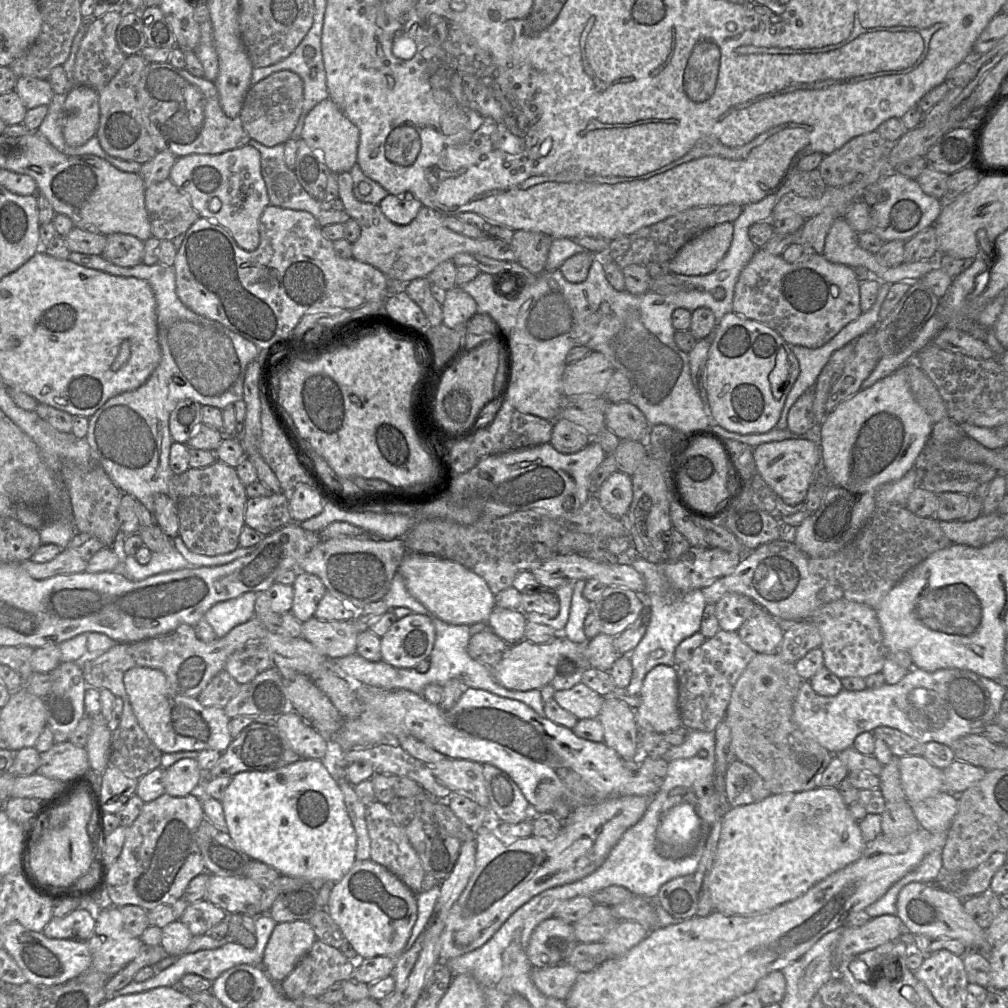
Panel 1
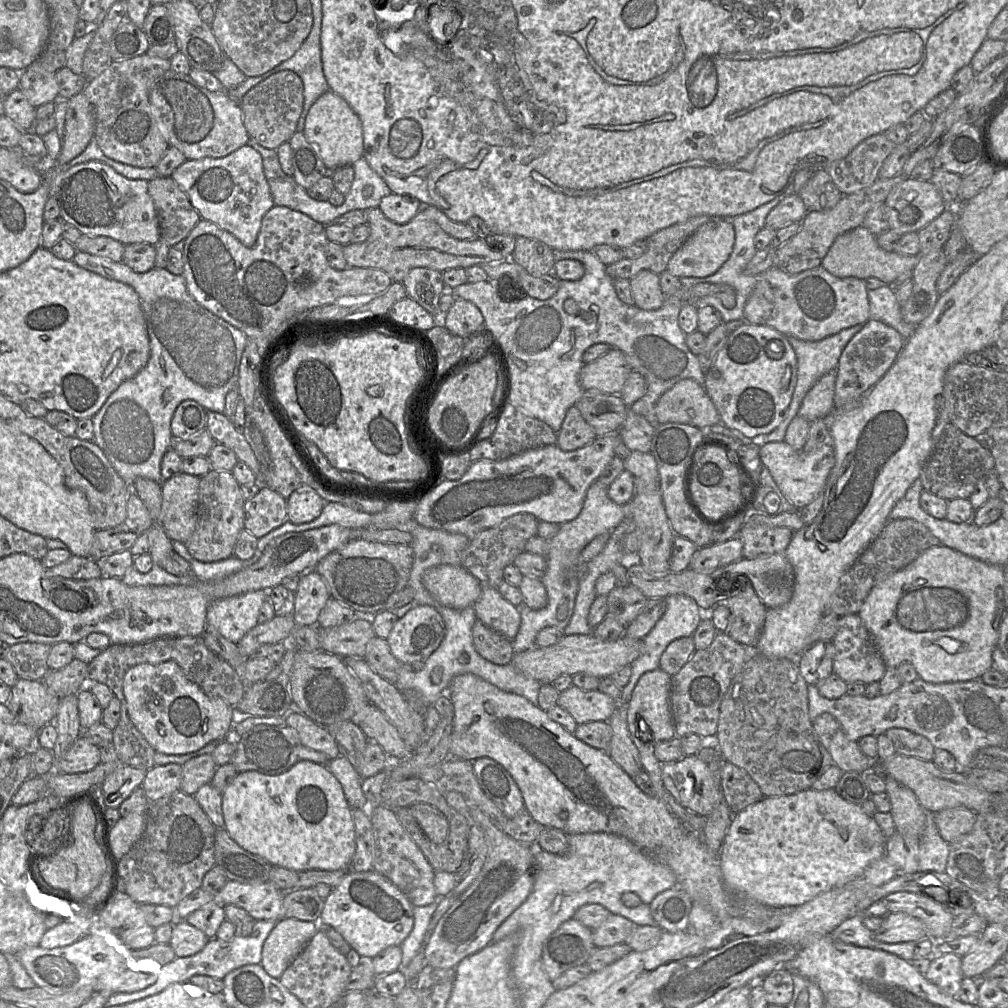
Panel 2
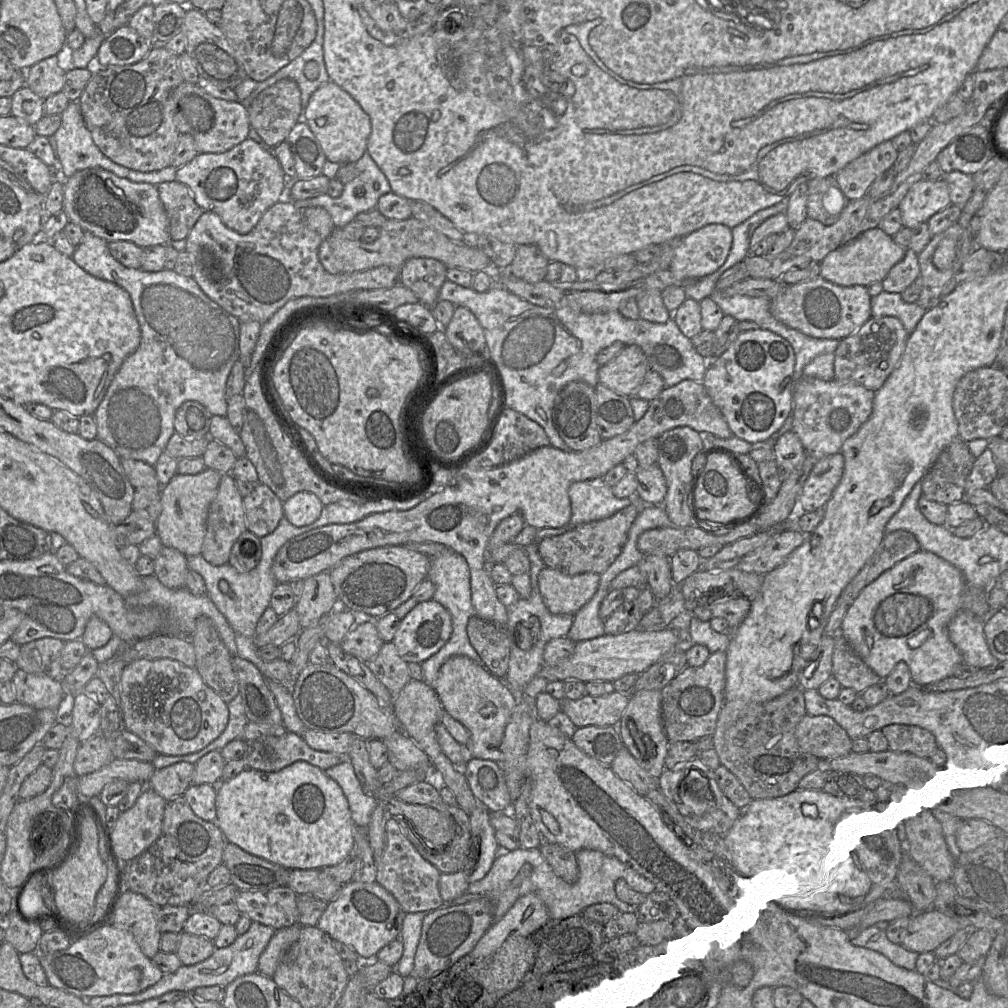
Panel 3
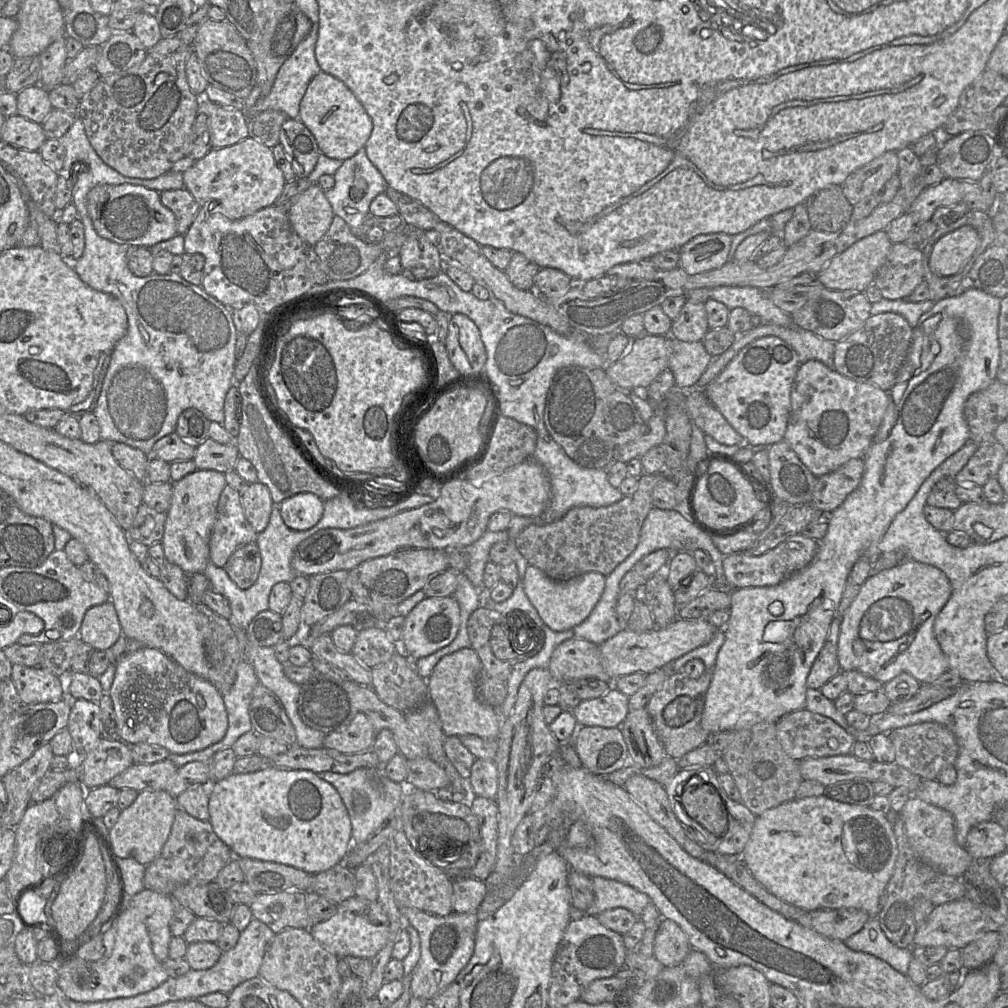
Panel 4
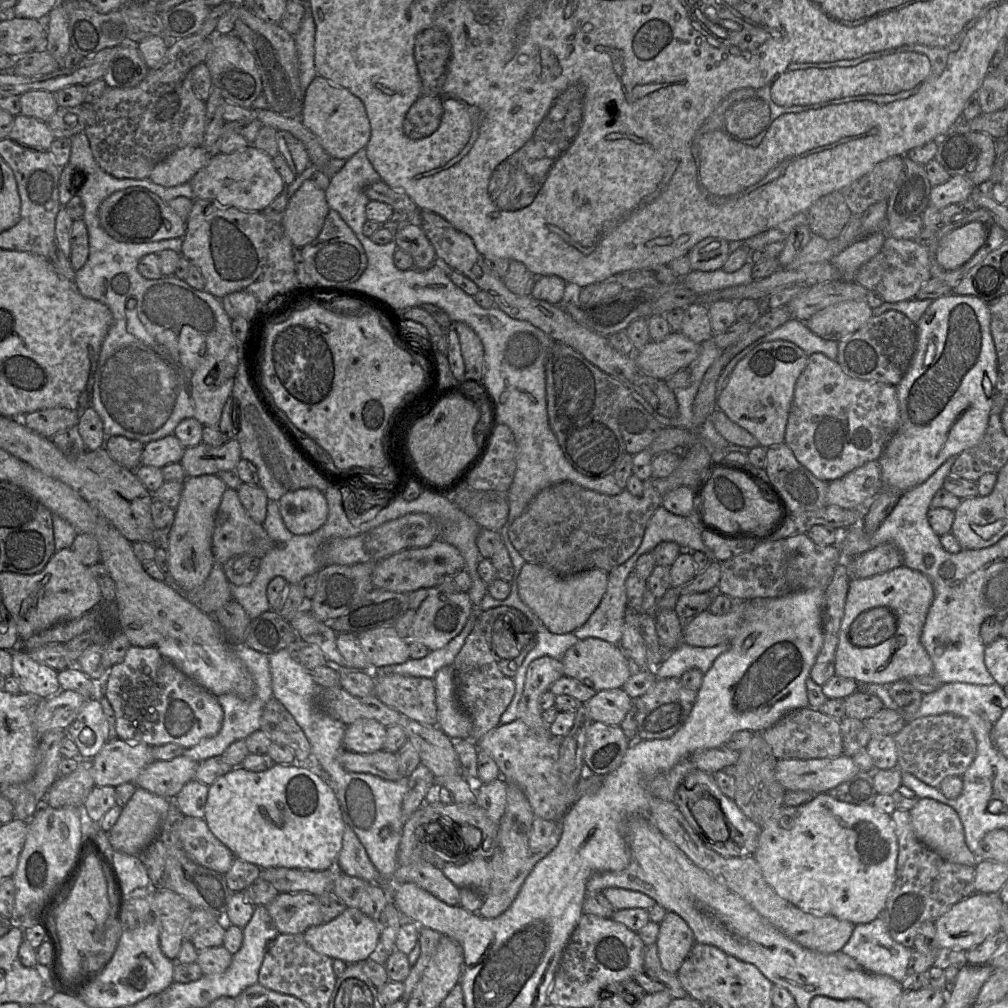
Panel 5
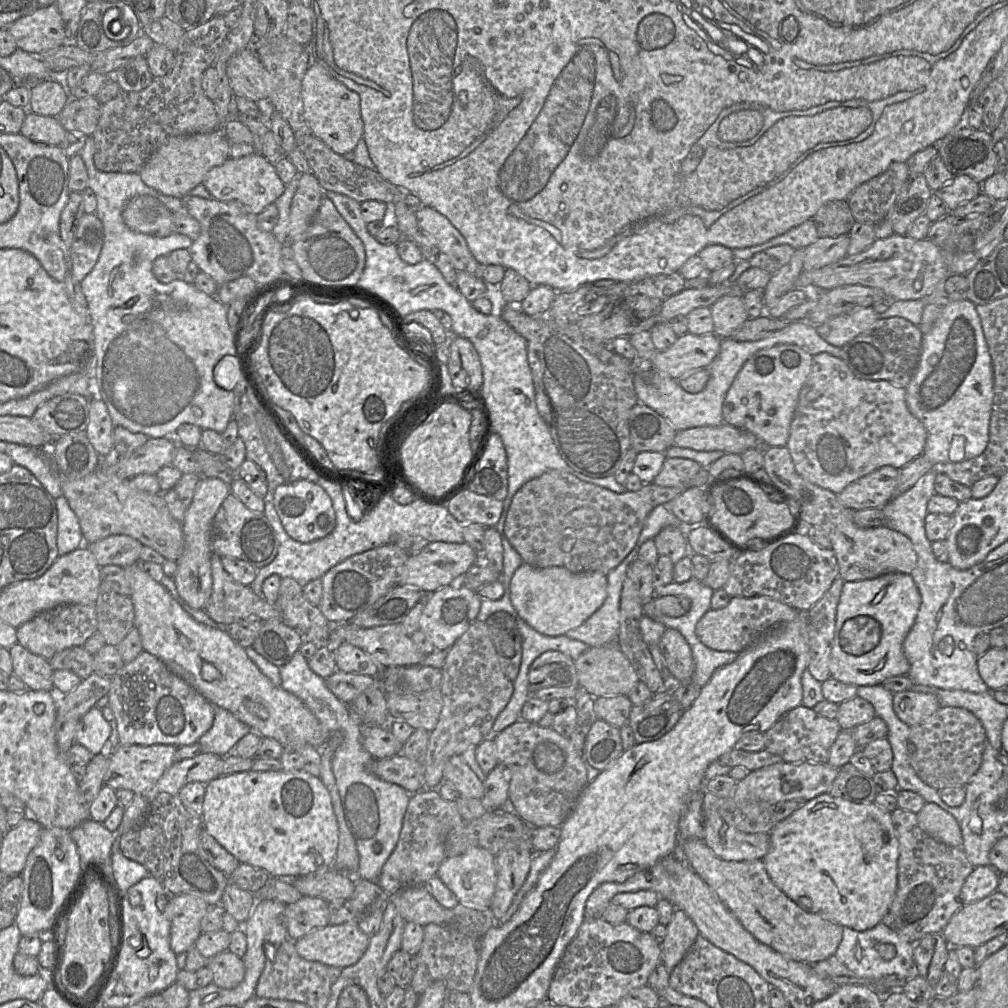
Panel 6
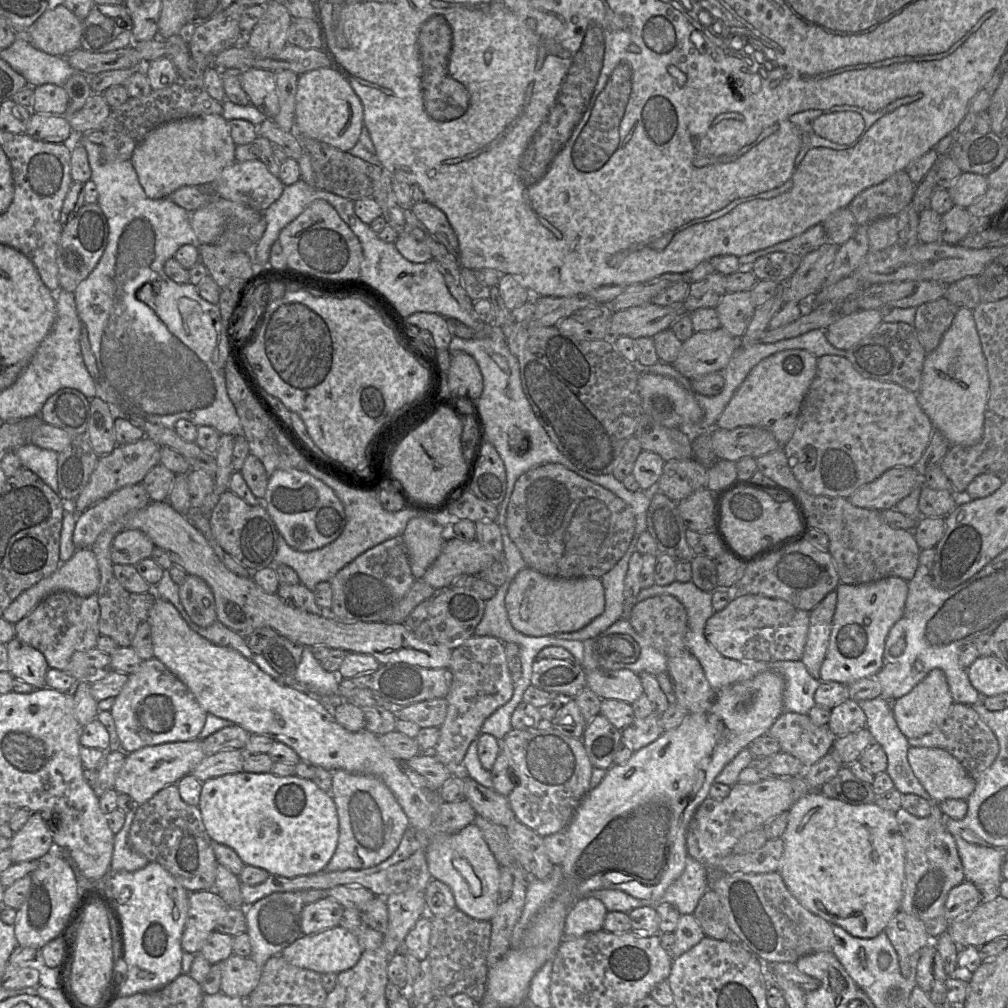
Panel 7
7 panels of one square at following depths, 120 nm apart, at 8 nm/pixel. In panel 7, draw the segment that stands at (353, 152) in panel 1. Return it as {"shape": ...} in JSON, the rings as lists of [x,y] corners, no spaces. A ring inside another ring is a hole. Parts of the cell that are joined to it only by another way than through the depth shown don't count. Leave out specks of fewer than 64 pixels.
{"shape":[[[334,66],[318,68],[298,77],[295,131],[341,151],[349,151],[359,141],[363,106],[344,75]]]}

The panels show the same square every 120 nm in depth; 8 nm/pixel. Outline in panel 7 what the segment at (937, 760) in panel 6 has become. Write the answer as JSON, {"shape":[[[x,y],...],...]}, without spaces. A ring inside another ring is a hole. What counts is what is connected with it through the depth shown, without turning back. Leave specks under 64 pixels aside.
{"shape":[[[954,702],[944,723],[934,730],[918,738],[910,738],[909,747],[942,748],[954,756],[965,767],[967,772],[977,778],[996,759],[999,752],[997,738],[990,727],[982,721],[973,706]]]}

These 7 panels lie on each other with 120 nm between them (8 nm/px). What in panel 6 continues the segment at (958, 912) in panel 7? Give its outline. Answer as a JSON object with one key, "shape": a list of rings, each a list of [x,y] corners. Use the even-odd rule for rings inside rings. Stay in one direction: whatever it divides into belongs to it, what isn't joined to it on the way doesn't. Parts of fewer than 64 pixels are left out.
{"shape":[[[991,865],[974,867],[961,888],[961,903],[973,903],[997,891],[999,879],[1000,874]]]}

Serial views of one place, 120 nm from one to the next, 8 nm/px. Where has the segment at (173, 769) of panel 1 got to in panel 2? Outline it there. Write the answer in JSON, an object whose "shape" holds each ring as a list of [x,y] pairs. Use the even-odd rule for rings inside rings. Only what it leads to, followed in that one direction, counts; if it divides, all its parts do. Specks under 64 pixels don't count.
{"shape":[[[210,754],[190,759],[182,765],[180,791],[194,796],[203,785],[211,783],[217,767]]]}

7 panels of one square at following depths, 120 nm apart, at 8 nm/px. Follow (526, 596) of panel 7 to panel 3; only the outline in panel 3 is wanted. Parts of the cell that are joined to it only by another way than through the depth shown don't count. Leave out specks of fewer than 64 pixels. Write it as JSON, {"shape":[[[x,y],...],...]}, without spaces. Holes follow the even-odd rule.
{"shape":[[[544,567],[538,575],[542,600],[553,614],[574,615],[592,598],[599,582],[597,573],[569,575],[550,567]]]}

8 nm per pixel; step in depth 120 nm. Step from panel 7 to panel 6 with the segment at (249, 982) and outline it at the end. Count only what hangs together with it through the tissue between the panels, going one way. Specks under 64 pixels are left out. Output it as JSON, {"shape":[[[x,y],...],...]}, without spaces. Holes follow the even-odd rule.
{"shape":[[[223,951],[207,959],[206,965],[213,974],[213,983],[224,989],[237,987],[245,977],[243,959],[230,952]]]}

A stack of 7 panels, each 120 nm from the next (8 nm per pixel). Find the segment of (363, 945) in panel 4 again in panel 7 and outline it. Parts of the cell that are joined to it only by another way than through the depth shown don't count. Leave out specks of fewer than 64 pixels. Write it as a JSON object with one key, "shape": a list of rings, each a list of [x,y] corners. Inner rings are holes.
{"shape":[[[341,926],[328,928],[314,934],[302,935],[281,952],[281,956],[290,964],[319,974],[346,971],[357,964],[361,955],[362,947],[358,937]]]}

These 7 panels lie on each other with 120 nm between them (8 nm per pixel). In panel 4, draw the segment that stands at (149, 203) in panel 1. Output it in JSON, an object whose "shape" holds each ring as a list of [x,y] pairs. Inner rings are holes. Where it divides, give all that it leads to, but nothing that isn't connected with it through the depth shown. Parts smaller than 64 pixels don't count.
{"shape":[[[186,188],[164,190],[159,193],[162,204],[175,215],[177,234],[185,235],[197,215],[200,205]]]}

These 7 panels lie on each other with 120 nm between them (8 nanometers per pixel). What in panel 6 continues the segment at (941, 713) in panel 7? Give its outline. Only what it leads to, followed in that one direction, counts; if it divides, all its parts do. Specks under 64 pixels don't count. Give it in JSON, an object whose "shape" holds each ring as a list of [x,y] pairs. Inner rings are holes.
{"shape":[[[907,690],[893,693],[893,708],[898,718],[909,726],[920,724],[939,708],[938,697],[934,693]]]}

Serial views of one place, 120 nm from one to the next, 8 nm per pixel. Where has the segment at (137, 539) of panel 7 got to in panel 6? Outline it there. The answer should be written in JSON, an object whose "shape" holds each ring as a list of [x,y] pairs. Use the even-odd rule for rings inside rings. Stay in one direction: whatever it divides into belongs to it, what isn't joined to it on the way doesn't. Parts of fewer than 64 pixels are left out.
{"shape":[[[110,535],[92,544],[86,544],[100,567],[117,565],[127,567],[140,562],[143,544],[127,535]]]}

